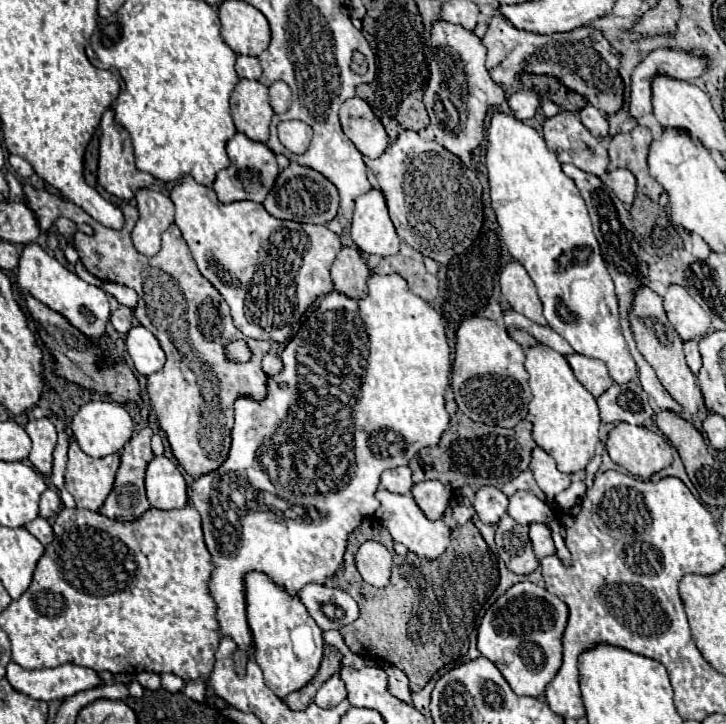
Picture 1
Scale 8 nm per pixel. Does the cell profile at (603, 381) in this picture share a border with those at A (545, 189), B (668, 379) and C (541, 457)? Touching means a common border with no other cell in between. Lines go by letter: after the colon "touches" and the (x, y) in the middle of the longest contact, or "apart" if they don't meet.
A: touches (599, 361)
B: apart
C: apart

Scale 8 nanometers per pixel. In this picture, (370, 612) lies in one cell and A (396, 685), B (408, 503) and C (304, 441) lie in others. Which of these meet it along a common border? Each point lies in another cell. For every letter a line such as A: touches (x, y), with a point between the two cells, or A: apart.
A: touches (401, 671)
B: touches (438, 555)
C: touches (346, 547)

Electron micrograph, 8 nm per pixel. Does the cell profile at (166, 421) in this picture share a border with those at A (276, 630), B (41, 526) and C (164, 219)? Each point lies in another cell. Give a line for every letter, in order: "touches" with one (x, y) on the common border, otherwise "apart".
A: apart
B: apart
C: touches (133, 228)

